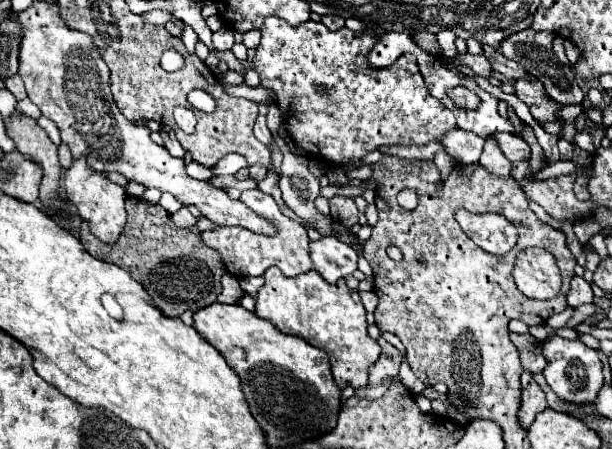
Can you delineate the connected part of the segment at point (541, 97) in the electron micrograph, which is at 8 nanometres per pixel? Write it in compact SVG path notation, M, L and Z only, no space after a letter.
M517 81L517 97L529 105L531 115L539 121L555 121L555 113L563 107L555 101L551 101L543 89L543 85L539 85L537 81Z

